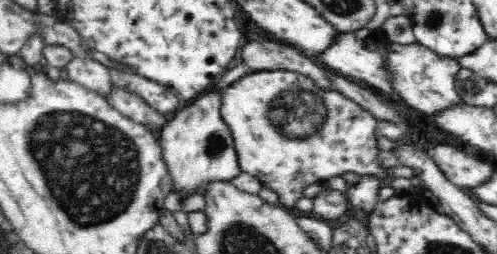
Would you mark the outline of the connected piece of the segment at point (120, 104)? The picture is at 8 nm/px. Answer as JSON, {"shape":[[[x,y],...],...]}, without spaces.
{"shape":[[[114,88],[107,100],[120,114],[133,122],[149,126],[151,130],[159,132],[168,123],[161,112],[147,105],[139,96],[126,92],[125,89]]]}

